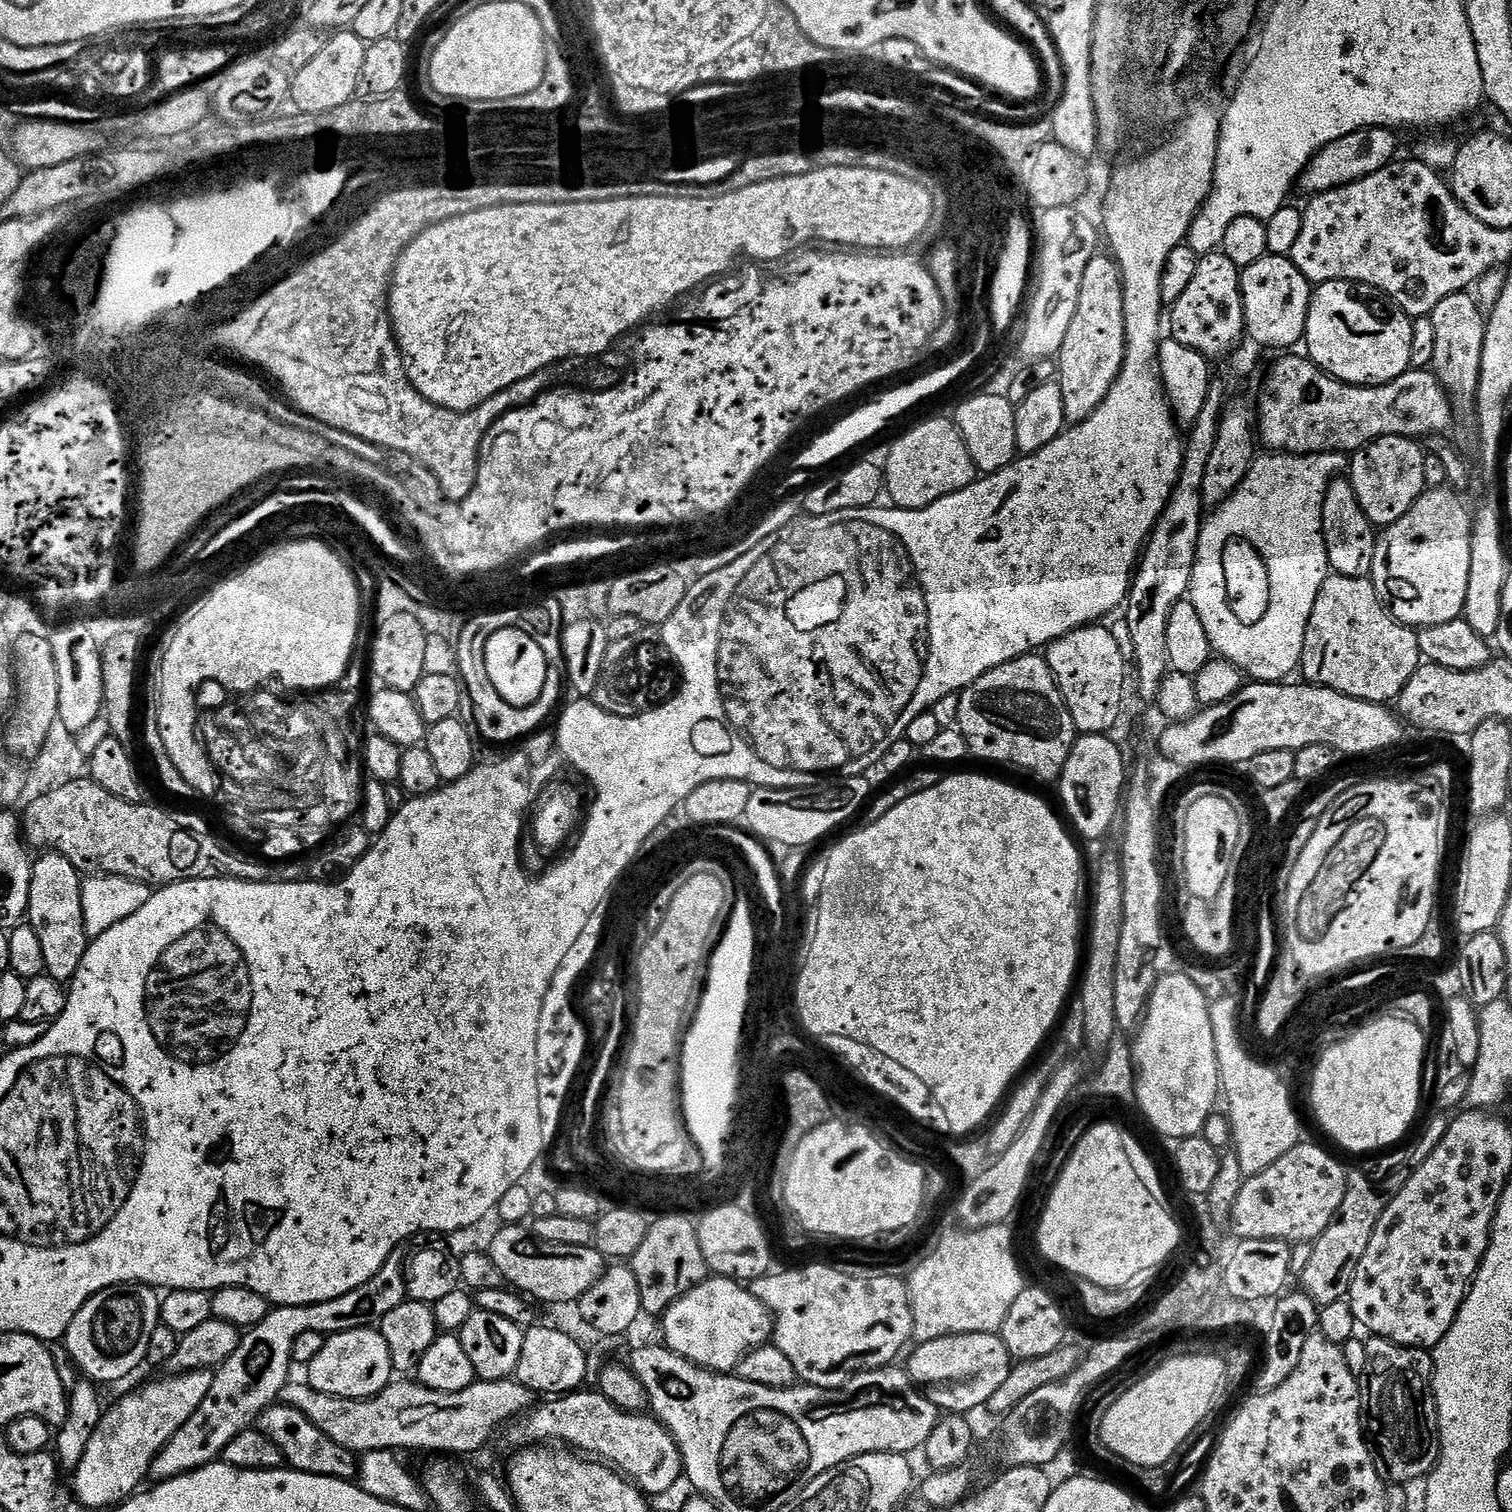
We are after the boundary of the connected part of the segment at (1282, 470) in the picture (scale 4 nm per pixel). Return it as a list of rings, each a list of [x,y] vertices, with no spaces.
[[[1315,452],[1305,456],[1289,456],[1287,454],[1262,454],[1257,455],[1252,466],[1245,475],[1243,482],[1237,486],[1236,493],[1225,500],[1223,504],[1215,509],[1212,517],[1210,515],[1203,521],[1200,537],[1197,542],[1196,561],[1193,566],[1192,581],[1189,584],[1187,595],[1192,601],[1194,610],[1198,610],[1198,618],[1202,618],[1202,626],[1206,626],[1206,638],[1210,638],[1210,646],[1213,653],[1221,660],[1228,660],[1247,674],[1253,681],[1262,684],[1274,684],[1284,682],[1293,671],[1299,669],[1304,639],[1306,638],[1306,626],[1310,614],[1314,610],[1314,602],[1318,598],[1318,590],[1322,590],[1322,582],[1330,574],[1328,566],[1328,555],[1326,554],[1326,542],[1322,530],[1322,510],[1324,499],[1328,493],[1328,487],[1332,481],[1345,471],[1346,456],[1343,452]]]

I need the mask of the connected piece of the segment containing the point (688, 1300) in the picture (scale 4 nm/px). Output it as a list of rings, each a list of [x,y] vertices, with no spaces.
[[[712,1274],[664,1311],[663,1343],[671,1352],[694,1362],[699,1368],[732,1374],[739,1369],[740,1359],[746,1353],[771,1341],[772,1321],[768,1308],[754,1298],[743,1283]]]

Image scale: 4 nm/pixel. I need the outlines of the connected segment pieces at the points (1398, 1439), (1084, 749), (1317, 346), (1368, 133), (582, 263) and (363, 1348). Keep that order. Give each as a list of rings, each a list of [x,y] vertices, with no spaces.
[[[1372,1336],[1366,1343],[1366,1370],[1362,1377],[1362,1423],[1364,1426],[1364,1439],[1367,1440],[1372,1450],[1372,1461],[1385,1481],[1392,1484],[1411,1485],[1411,1480],[1423,1481],[1435,1468],[1440,1458],[1440,1434],[1436,1422],[1436,1397],[1432,1395],[1432,1354],[1423,1348],[1407,1348],[1401,1344],[1395,1344],[1384,1340],[1381,1336]]]
[[[1084,734],[1077,739],[1070,750],[1070,758],[1066,758],[1066,766],[1060,771],[1058,781],[1060,787],[1060,800],[1064,803],[1063,815],[1070,821],[1071,827],[1081,832],[1088,840],[1100,840],[1112,828],[1112,823],[1117,823],[1118,813],[1122,808],[1122,797],[1126,789],[1126,765],[1122,754],[1116,745],[1115,739],[1108,734]]]
[[[1335,280],[1315,285],[1308,311],[1308,321],[1304,331],[1304,340],[1308,344],[1307,355],[1312,363],[1323,372],[1340,380],[1343,384],[1371,386],[1385,384],[1410,368],[1410,338],[1412,337],[1413,317],[1396,307],[1391,300],[1377,294],[1373,289],[1353,284],[1350,280]]]
[[[1363,128],[1354,134],[1346,134],[1346,138],[1338,138],[1338,142],[1330,142],[1330,146],[1323,148],[1306,166],[1298,181],[1299,191],[1307,194],[1328,192],[1370,174],[1378,174],[1378,170],[1397,159],[1396,136],[1397,133],[1390,128]]]
[[[816,168],[810,174],[802,174],[801,176],[791,176],[790,178],[774,178],[774,182],[758,182],[758,186],[746,186],[746,190],[734,190],[734,194],[726,194],[722,198],[705,198],[699,200],[683,200],[683,198],[618,198],[617,200],[607,200],[606,202],[574,202],[573,204],[556,204],[556,205],[538,205],[538,206],[494,206],[490,210],[478,210],[470,214],[462,214],[455,216],[449,220],[438,222],[434,226],[430,226],[422,234],[415,236],[412,241],[406,246],[406,250],[401,254],[400,259],[396,262],[396,270],[394,279],[391,281],[388,290],[388,316],[392,319],[392,330],[396,333],[396,345],[400,347],[400,352],[403,354],[408,377],[413,386],[418,390],[418,394],[422,394],[422,398],[426,398],[430,402],[434,402],[438,406],[442,406],[451,412],[468,412],[471,408],[477,408],[482,402],[486,402],[486,398],[494,398],[494,394],[498,394],[502,390],[506,390],[510,386],[514,386],[514,382],[522,382],[522,378],[530,378],[530,374],[536,374],[538,370],[548,367],[551,364],[557,364],[560,361],[571,361],[572,356],[600,356],[603,352],[608,352],[612,348],[612,343],[619,336],[627,334],[631,328],[639,329],[645,322],[651,321],[655,312],[660,312],[667,309],[669,306],[676,303],[681,296],[689,295],[693,290],[699,288],[704,280],[704,276],[708,276],[708,272],[716,272],[716,268],[724,268],[724,264],[728,264],[728,260],[732,260],[732,255],[736,252],[744,252],[747,254],[749,261],[759,262],[761,260],[780,260],[786,255],[795,253],[797,250],[803,249],[811,240],[825,240],[825,245],[828,246],[855,246],[860,250],[904,250],[907,244],[912,244],[925,231],[926,233],[932,226],[932,196],[930,192],[919,185],[917,181],[907,181],[906,178],[899,177],[898,174],[887,173],[885,170],[862,170],[861,168]]]
[[[375,1327],[331,1333],[322,1351],[306,1365],[306,1372],[306,1382],[314,1390],[351,1400],[368,1400],[394,1380],[390,1346],[386,1346],[386,1338]]]

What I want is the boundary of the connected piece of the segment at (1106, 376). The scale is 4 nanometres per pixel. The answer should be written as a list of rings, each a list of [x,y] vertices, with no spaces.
[[[1098,254],[1090,258],[1086,270],[1082,273],[1082,286],[1078,290],[1078,310],[1070,321],[1070,330],[1066,333],[1066,342],[1058,353],[1058,383],[1062,390],[1062,403],[1066,408],[1066,421],[1069,425],[1081,424],[1087,416],[1110,394],[1114,382],[1124,365],[1126,350],[1126,322],[1124,321],[1124,279],[1120,277],[1120,267],[1109,255]]]

